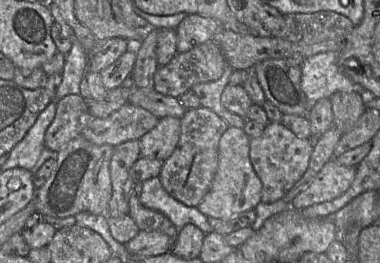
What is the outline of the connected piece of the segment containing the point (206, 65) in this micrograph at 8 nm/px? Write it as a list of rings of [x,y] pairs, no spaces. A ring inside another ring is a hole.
[[[209,39],[189,51],[177,53],[168,64],[159,66],[154,74],[154,89],[164,95],[179,98],[196,84],[218,80],[227,66],[220,47],[214,39]]]

